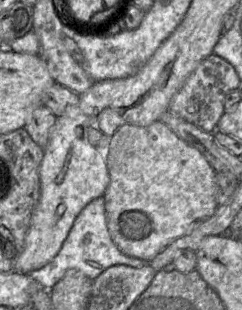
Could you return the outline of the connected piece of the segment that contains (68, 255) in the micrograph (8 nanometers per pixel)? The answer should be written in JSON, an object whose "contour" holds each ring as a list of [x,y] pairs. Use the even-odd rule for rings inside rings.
{"contour":[[[100,196],[88,203],[79,213],[58,254],[45,266],[30,272],[40,287],[51,290],[69,269],[78,269],[91,279],[96,279],[109,267],[124,264],[131,267],[143,267],[149,264],[124,254],[113,241],[106,219],[105,198]]]}

